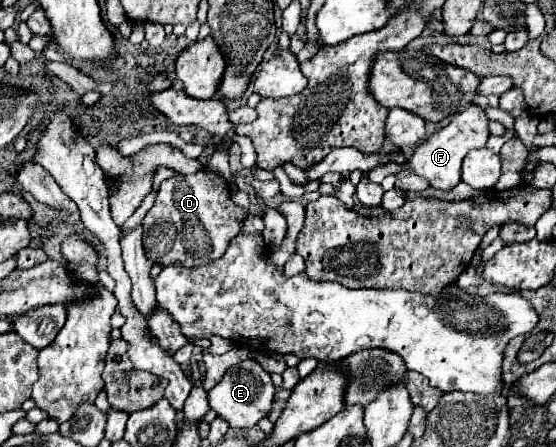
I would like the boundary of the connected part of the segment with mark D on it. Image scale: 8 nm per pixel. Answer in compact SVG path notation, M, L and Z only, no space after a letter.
M205 169L197 171L195 175L175 175L175 177L161 183L157 201L143 219L143 229L145 229L143 249L145 249L145 255L147 255L149 261L159 263L159 265L181 263L181 265L187 265L187 267L195 267L195 265L211 263L211 261L223 257L229 241L241 231L241 225L243 225L247 215L249 215L249 209L237 207L231 201L229 185L221 175L217 175L213 171L205 171Z

